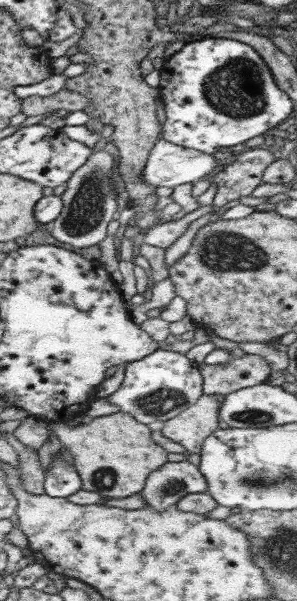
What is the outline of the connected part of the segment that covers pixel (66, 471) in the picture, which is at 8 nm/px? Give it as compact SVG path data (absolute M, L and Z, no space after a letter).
M57 453L50 471L45 474L45 494L49 497L70 498L74 493L83 490L81 478L76 469L62 462Z

